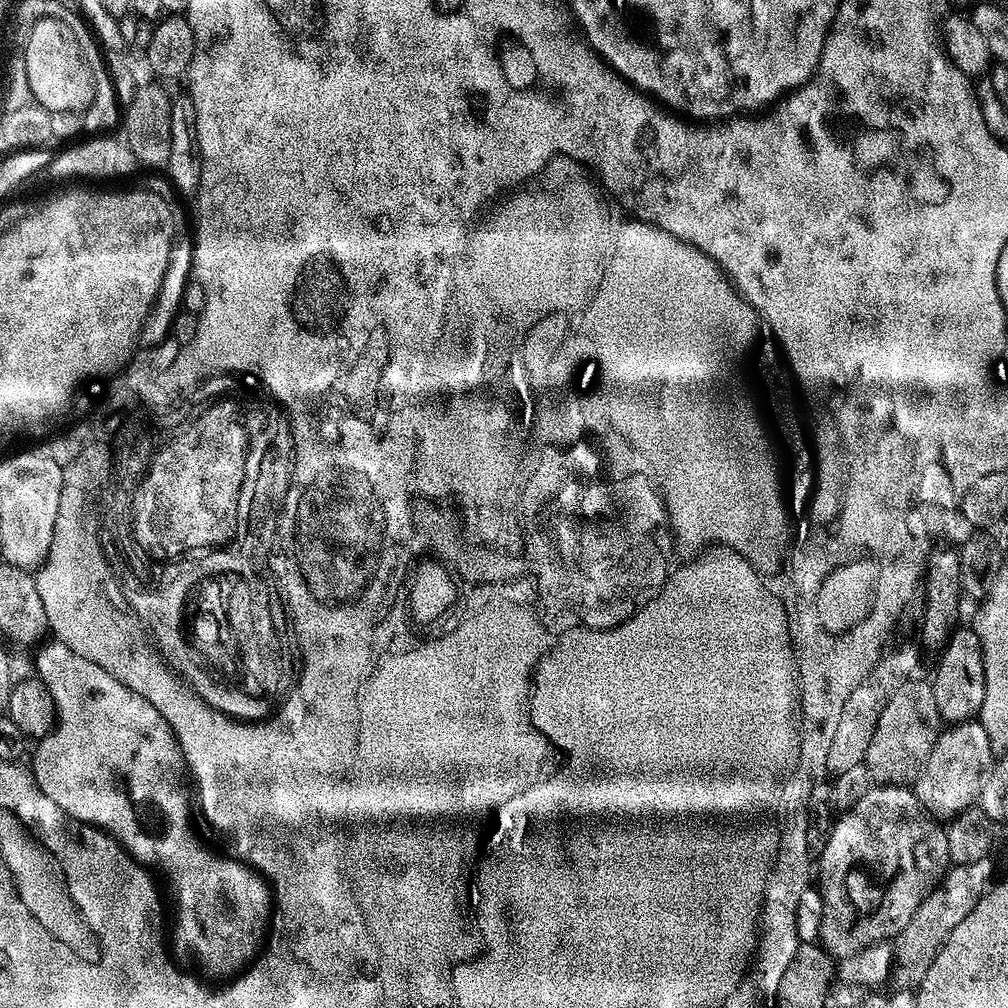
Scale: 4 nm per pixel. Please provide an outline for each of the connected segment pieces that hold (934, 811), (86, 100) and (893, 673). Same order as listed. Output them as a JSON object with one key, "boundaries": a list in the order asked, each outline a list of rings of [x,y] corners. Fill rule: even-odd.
{"boundaries":[[[[969,722],[945,727],[934,742],[924,769],[914,781],[914,791],[920,807],[940,822],[947,822],[959,812],[973,807],[979,801],[984,777],[992,769],[993,763],[994,750],[980,723]]],[[[58,17],[41,18],[30,33],[30,42],[26,45],[25,62],[26,77],[30,90],[41,106],[48,110],[83,113],[94,98],[94,82],[92,81],[92,64],[87,60],[85,49],[81,48],[75,31],[60,21]]],[[[904,644],[893,652],[885,651],[874,666],[874,670],[870,670],[870,674],[866,674],[866,678],[862,678],[862,682],[858,682],[858,686],[850,690],[846,702],[842,702],[842,710],[834,717],[834,734],[830,738],[830,746],[826,749],[826,760],[822,767],[825,773],[829,772],[829,777],[834,778],[846,770],[851,770],[853,766],[864,763],[866,746],[870,744],[874,726],[878,724],[882,710],[886,710],[888,696],[894,694],[894,690],[898,690],[903,684],[908,683],[915,673],[912,671],[915,670],[921,653],[917,645],[912,644]]]]}

